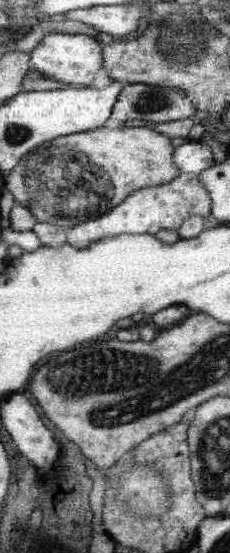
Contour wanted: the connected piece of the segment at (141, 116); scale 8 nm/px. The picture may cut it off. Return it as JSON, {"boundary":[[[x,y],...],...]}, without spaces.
{"boundary":[[[126,83],[117,95],[113,103],[109,120],[132,123],[136,121],[153,121],[156,123],[187,119],[194,114],[195,108],[189,102],[187,96],[182,95],[178,88],[158,87],[157,85],[145,85],[139,83]]]}

